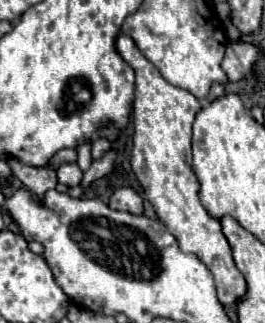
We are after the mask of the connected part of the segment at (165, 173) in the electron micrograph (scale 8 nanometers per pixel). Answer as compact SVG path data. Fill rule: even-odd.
M120 35L116 39L116 49L136 73L132 171L144 187L144 193L160 221L178 239L180 249L184 253L194 253L212 271L220 303L226 307L238 305L246 297L246 281L234 265L232 251L228 239L222 233L220 221L212 219L200 203L200 185L192 169L192 123L202 105L186 89L170 85L138 51L130 37Z

